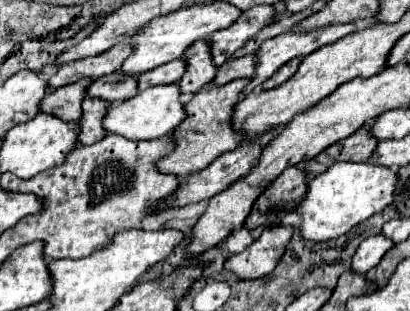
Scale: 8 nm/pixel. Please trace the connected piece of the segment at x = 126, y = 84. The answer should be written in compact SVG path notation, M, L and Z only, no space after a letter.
M116 71L112 75L104 75L104 77L96 79L88 87L88 97L100 97L110 103L118 103L118 101L130 99L138 93L136 81L138 81L138 77L120 77L120 71Z

